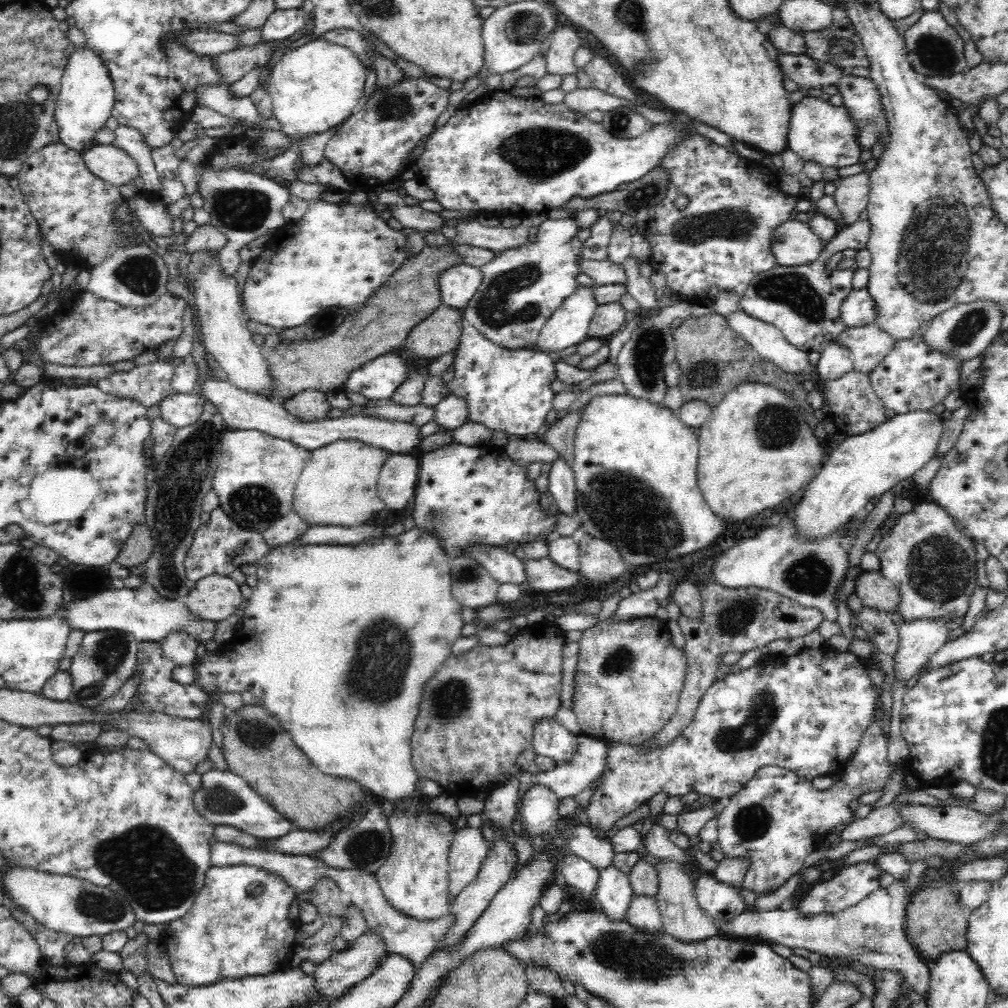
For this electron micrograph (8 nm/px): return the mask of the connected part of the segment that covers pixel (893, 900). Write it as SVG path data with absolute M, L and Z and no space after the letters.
M911 875L906 884L896 880L894 886L883 888L861 900L855 907L841 910L835 915L822 913L813 917L802 917L794 906L786 911L775 909L766 912L742 913L731 921L717 922L720 935L748 939L760 938L764 942L776 942L792 948L806 948L818 952L824 958L840 961L858 961L880 970L897 970L904 975L905 982L927 1002L930 990L929 967L920 961L912 945L904 937L902 923L904 909L913 893L923 884L922 876Z

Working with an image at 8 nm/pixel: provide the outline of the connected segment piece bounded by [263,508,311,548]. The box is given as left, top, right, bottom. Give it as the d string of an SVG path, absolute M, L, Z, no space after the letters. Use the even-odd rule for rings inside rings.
M292 508L286 516L273 522L263 532L263 537L268 546L274 548L274 546L281 546L283 543L298 540L310 527L311 524Z

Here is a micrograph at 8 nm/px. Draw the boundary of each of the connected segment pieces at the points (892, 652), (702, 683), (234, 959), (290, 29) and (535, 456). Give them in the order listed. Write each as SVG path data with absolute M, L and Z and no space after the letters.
M864 607L862 614L858 615L858 624L866 631L868 638L878 644L882 653L893 658L898 654L899 627L894 623L890 613Z
M706 578L706 586L699 587L704 614L700 620L689 620L682 615L678 620L686 637L687 674L679 703L668 724L638 746L639 752L652 752L672 744L679 734L690 726L704 694L713 686L719 657L726 652L749 652L778 639L803 637L816 630L825 620L824 613L813 606L802 606L791 598L771 590L750 587L729 589Z
M210 864L205 874L205 886L180 918L174 918L165 925L160 936L160 945L166 949L172 972L180 985L196 988L215 985L220 981L264 976L282 971L289 966L291 952L296 946L298 922L290 919L290 907L297 898L287 882L269 870L251 864Z
M289 8L286 10L275 10L261 25L261 42L272 42L272 40L284 40L288 36L298 32L305 23L304 11L301 8Z
M518 438L511 439L503 451L514 458L516 465L525 469L531 462L552 463L558 456L556 450L545 442Z

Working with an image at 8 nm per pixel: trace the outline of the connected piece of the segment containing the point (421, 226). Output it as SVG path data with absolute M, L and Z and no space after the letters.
M399 202L397 205L388 205L388 211L402 224L403 228L413 228L414 231L432 231L444 224L444 219L434 212L423 210L419 205L407 206Z

